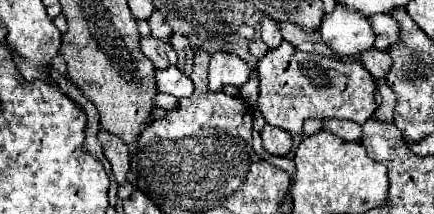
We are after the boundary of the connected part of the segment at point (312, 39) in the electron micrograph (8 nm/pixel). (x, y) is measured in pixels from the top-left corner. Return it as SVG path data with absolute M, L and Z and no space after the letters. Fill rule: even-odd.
M284 22L280 24L280 32L282 32L282 38L288 40L292 46L300 48L302 52L316 52L320 56L328 56L328 58L340 58L340 60L358 60L358 56L338 56L330 50L326 50L326 42L322 40L320 32L314 30L314 32L302 32L302 28L298 28L296 24L290 24L290 22Z

